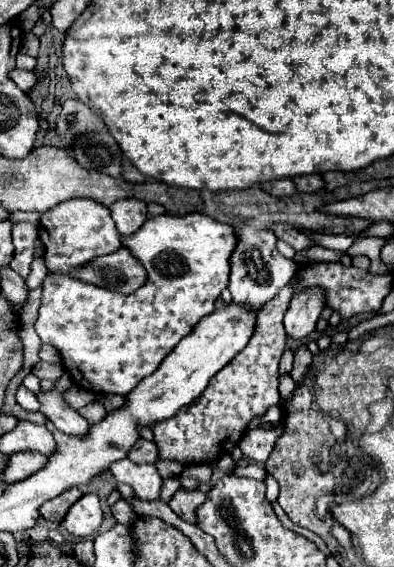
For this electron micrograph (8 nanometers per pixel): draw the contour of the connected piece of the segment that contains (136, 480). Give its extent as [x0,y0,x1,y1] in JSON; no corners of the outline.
[107,458,163,500]

